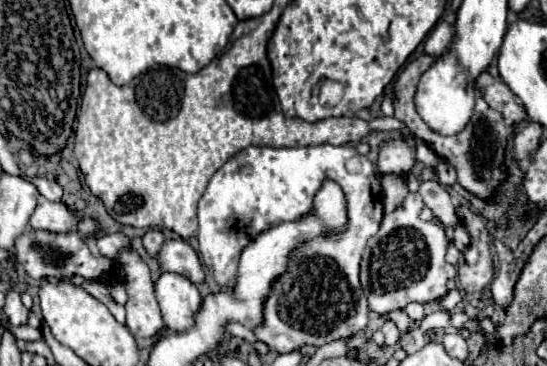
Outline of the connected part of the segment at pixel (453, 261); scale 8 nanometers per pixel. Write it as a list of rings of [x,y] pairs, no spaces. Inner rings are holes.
[[[446,227],[446,235],[448,235],[448,255],[446,255],[446,261],[450,263],[450,265],[458,265],[458,261],[462,259],[462,253],[454,247],[453,241],[454,227]]]

